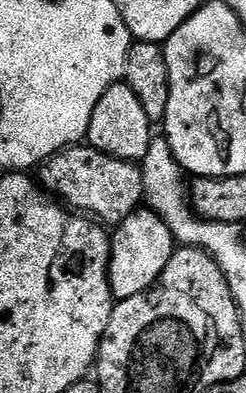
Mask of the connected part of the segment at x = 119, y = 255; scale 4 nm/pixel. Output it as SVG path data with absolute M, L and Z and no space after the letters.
M142 207L122 221L112 234L113 256L109 259L109 280L114 298L124 299L145 293L163 275L175 252L173 232L167 223L148 207Z

